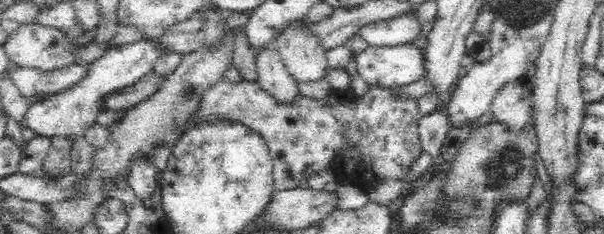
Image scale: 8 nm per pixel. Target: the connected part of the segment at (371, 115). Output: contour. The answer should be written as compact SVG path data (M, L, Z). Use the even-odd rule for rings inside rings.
M222 79L218 81L218 83L214 83L210 85L210 87L206 87L204 89L204 93L201 95L201 101L197 104L196 111L192 113L185 120L184 124L180 123L172 123L172 126L176 128L176 136L180 139L180 135L185 133L186 130L194 129L196 126L200 125L208 125L212 122L240 122L244 124L248 129L255 131L266 143L266 146L269 148L269 155L271 156L273 165L273 177L274 177L274 186L276 191L283 190L292 190L300 187L300 181L309 180L309 178L313 174L318 174L323 170L333 170L336 176L336 182L338 181L348 181L350 185L354 185L354 187L360 187L360 189L364 189L366 193L368 193L368 199L370 193L377 189L377 186L383 181L385 178L391 180L402 180L404 175L408 172L408 168L411 167L411 164L423 153L421 141L419 138L419 129L418 129L418 121L422 119L422 114L420 114L420 110L418 108L417 100L415 99L403 99L400 100L398 98L394 98L392 96L392 88L381 88L378 86L368 86L367 92L359 97L346 97L346 99L337 106L328 106L326 104L322 104L320 100L316 98L309 98L308 96L303 96L300 93L294 98L294 101L291 104L281 105L274 100L274 98L270 97L266 91L262 90L258 85L258 82L248 82L246 80L242 80L240 82L231 83L227 79Z

